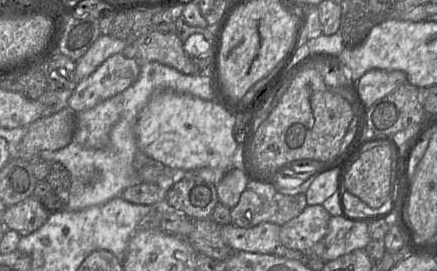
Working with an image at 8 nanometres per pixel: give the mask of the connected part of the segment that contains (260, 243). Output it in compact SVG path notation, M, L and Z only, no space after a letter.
M262 222L251 228L240 228L234 224L222 226L221 236L224 242L234 251L245 251L259 254L273 254L276 247L281 245L280 226L270 222Z

